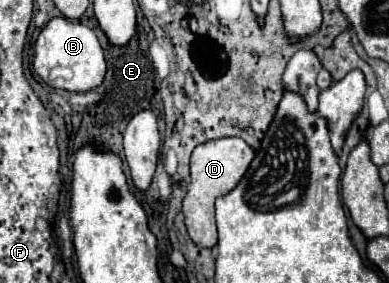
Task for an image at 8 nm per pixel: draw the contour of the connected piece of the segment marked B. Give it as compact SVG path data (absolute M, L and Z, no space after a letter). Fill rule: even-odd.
M54 17L38 35L36 43L34 43L34 71L52 87L56 89L64 89L64 91L90 91L94 87L98 87L106 75L106 61L104 51L98 43L96 33L82 25L82 23L74 23L72 19L66 17ZM62 69L66 71L66 77L60 73L60 77L56 77L56 73Z

